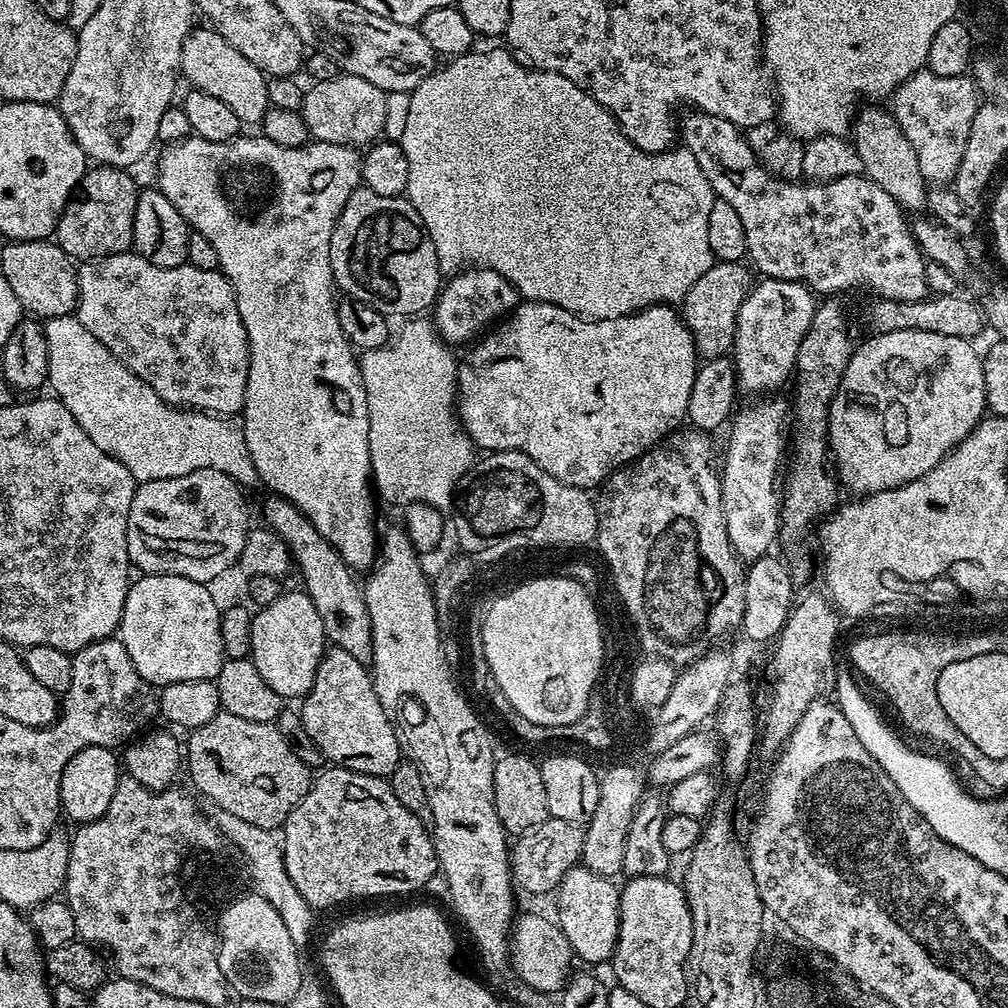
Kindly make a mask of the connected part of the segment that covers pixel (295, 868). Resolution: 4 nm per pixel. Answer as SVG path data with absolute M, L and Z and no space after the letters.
M325 767L313 779L302 802L298 802L286 818L283 832L286 874L298 888L298 894L302 894L314 910L332 908L363 896L400 896L403 892L416 892L438 872L436 845L429 829L394 798L391 783L378 776L351 772L349 768Z

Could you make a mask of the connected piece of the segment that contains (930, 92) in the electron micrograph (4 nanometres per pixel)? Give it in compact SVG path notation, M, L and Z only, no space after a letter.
M927 70L915 72L909 80L903 80L890 97L890 111L896 117L902 134L906 134L910 146L914 146L914 155L918 157L918 166L924 179L932 186L948 186L955 181L958 166L962 166L962 154L966 154L966 142L970 138L970 122L978 107L978 89L971 75L942 78Z

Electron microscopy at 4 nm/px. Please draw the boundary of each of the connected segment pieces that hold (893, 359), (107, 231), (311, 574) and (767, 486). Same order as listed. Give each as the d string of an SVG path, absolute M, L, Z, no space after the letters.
M896 330L894 333L878 333L869 335L869 340L864 340L855 345L852 357L848 360L846 370L840 379L839 390L832 393L832 405L828 407L828 426L826 435L831 459L836 459L834 472L839 483L844 484L852 494L871 494L897 488L903 484L914 482L922 478L934 467L942 457L948 455L952 449L957 448L973 430L976 423L983 420L986 415L984 402L984 362L981 353L976 353L975 343L971 339L962 337L947 337L944 334L924 333L922 330Z
M92 166L84 173L79 188L64 207L54 233L55 243L73 261L100 260L104 256L113 256L132 248L134 206L138 191L132 174L122 168L107 166Z
M275 494L267 497L264 504L264 520L271 531L277 532L288 544L291 559L300 567L300 580L303 591L314 602L314 610L318 610L318 618L322 618L324 635L329 645L346 650L346 654L354 654L354 658L365 662L372 658L372 623L366 610L364 590L361 581L355 580L353 569L349 568L336 550L314 530L312 523L288 500Z
M779 395L756 398L753 404L737 411L731 417L728 432L728 445L724 448L724 468L719 473L721 482L721 506L726 518L727 536L732 549L741 561L752 563L767 555L773 548L773 542L779 537L780 501L782 499L782 471L780 467L786 460L786 449L790 444L790 404L787 399L779 400Z

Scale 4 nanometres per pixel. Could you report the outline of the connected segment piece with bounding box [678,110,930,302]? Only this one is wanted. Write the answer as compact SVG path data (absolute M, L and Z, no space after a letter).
M695 110L689 111L690 114L683 121L679 121L678 136L682 141L683 147L687 148L690 154L694 154L694 162L698 162L698 166L702 166L702 174L706 174L706 182L710 182L713 193L719 199L725 200L734 206L735 213L741 219L742 226L745 227L745 246L747 248L747 259L752 259L751 267L755 269L761 277L769 280L789 280L790 282L802 282L813 293L819 294L824 298L832 298L836 292L848 292L851 288L865 288L868 292L877 292L875 295L881 300L897 300L898 302L918 302L925 299L929 295L928 291L928 272L924 255L921 254L920 248L916 245L916 239L912 233L912 224L906 222L905 213L898 206L898 202L894 202L894 198L890 198L890 194L886 194L886 190L882 190L882 186L878 186L873 180L867 176L847 176L846 178L838 178L837 180L826 180L823 182L797 182L794 180L780 180L777 176L771 176L768 169L760 162L757 149L748 145L745 133L734 122L730 122L726 118L718 118L714 114L706 114Z

